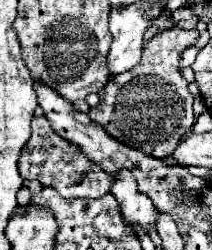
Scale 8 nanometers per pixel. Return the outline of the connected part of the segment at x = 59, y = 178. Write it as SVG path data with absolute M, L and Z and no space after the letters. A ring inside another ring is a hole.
M45 116L33 118L31 128L33 134L19 158L19 174L23 180L39 180L43 186L53 186L63 198L101 198L103 194L111 192L115 180L99 170L99 166L89 162L79 146L55 134Z

